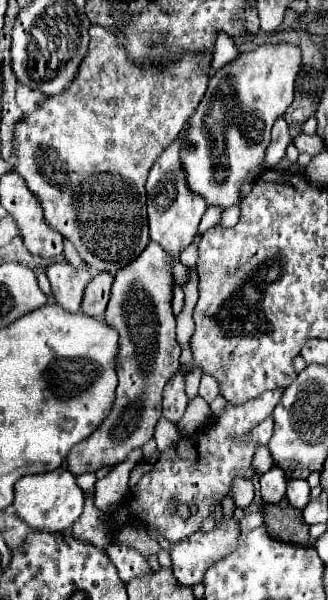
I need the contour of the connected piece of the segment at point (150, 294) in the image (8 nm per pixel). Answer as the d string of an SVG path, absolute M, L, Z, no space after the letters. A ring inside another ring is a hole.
M147 244L145 252L137 256L115 274L111 298L105 310L105 322L119 332L119 352L115 372L119 378L117 396L105 422L99 424L93 436L81 440L69 450L67 468L79 476L83 472L97 472L105 466L115 466L127 454L143 446L151 436L161 416L161 392L165 380L179 370L181 348L175 340L175 316L171 312L173 298L173 258L159 246Z

